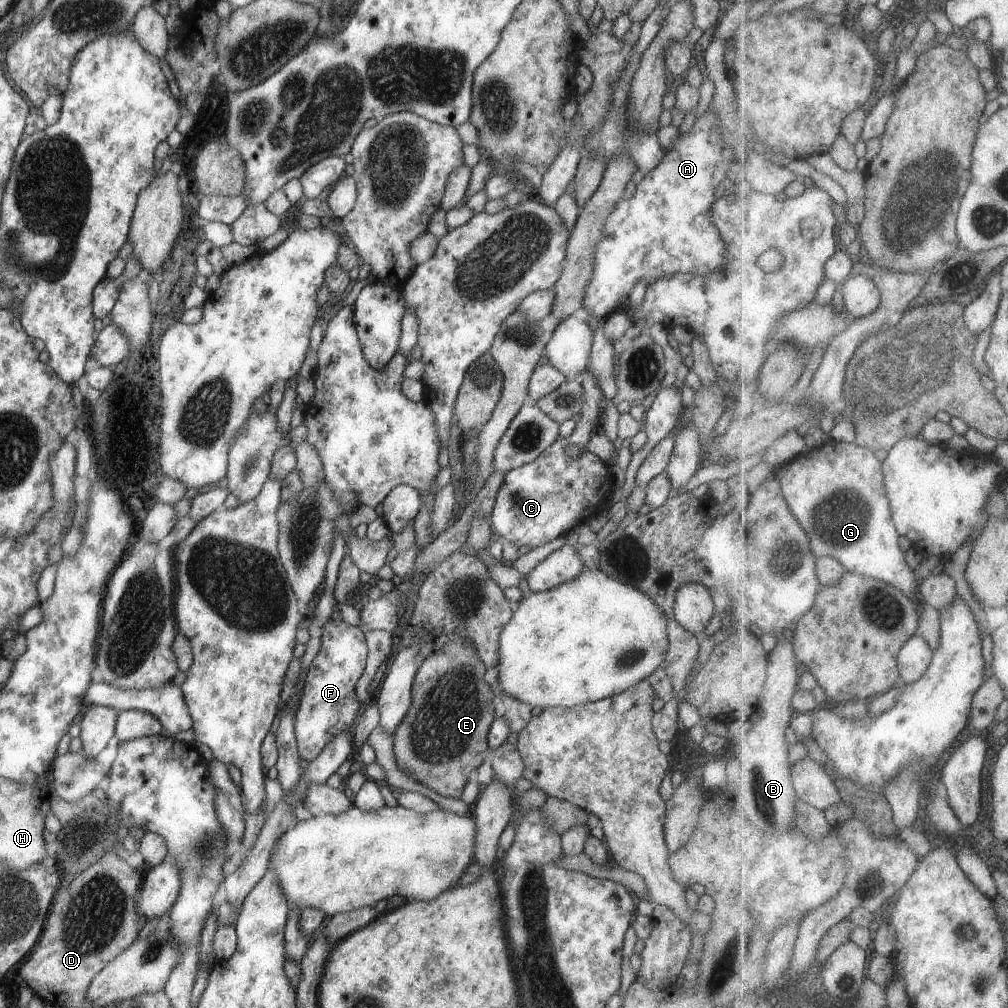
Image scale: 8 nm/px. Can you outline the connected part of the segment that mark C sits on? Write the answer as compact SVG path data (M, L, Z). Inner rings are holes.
M586 369L583 373L584 381L582 383L583 405L581 406L582 419L578 422L576 429L569 437L559 436L554 444L551 444L546 450L543 450L533 461L528 464L509 470L504 475L504 480L499 486L494 506L490 515L492 529L495 537L521 546L539 547L553 541L555 538L562 537L574 531L577 524L587 523L589 519L595 516L600 509L608 508L608 498L613 492L613 476L610 467L600 460L594 453L585 448L577 458L568 454L568 447L579 445L580 448L586 446L590 438L590 433L596 429L595 422L599 417L600 410L598 404L604 398L604 393L600 390L597 380L593 374Z

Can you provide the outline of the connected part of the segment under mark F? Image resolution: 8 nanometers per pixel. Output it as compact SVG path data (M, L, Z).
M330 619L323 625L321 647L309 666L295 713L294 728L300 758L313 761L338 734L350 728L362 710L355 695L357 680L367 665L369 648L365 632L342 619Z

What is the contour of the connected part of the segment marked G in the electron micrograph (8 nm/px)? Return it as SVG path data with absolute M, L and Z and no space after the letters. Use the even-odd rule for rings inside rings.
M834 441L771 473L782 481L793 513L810 535L819 559L837 558L848 571L889 582L917 600L921 584L900 546L902 534L892 518L885 461L871 448Z

